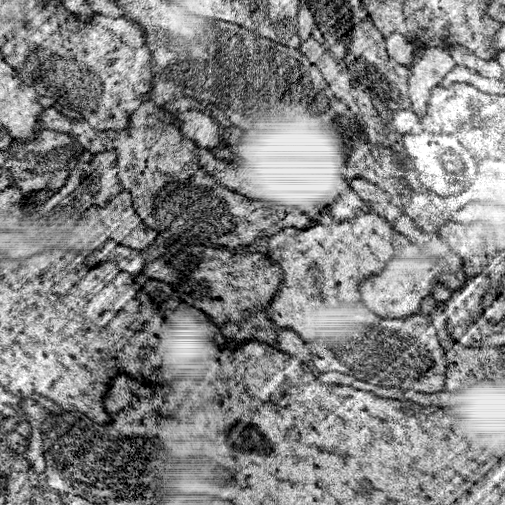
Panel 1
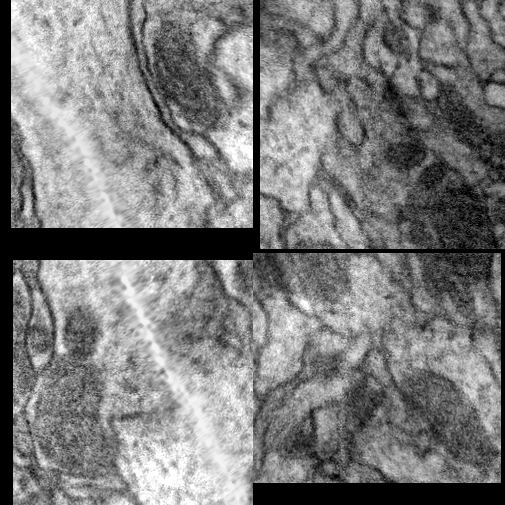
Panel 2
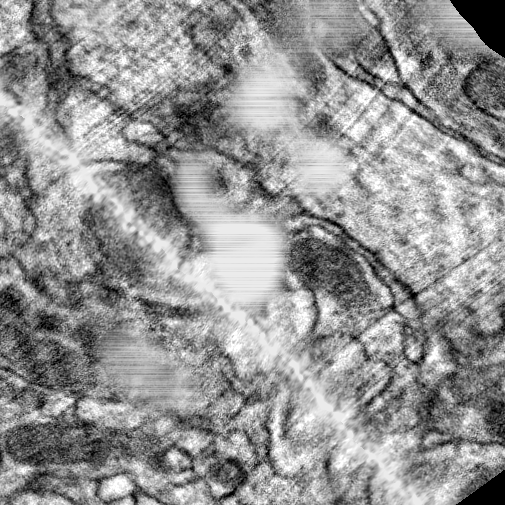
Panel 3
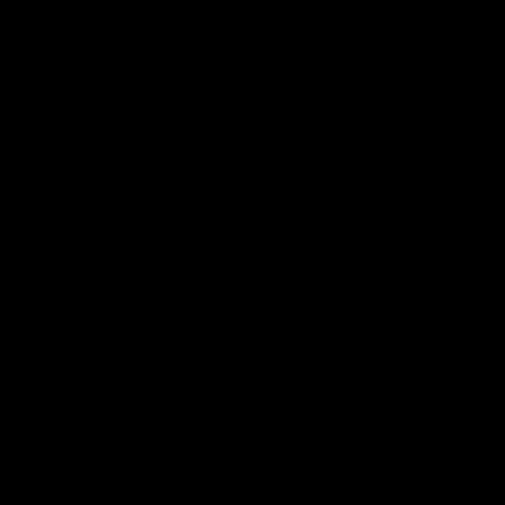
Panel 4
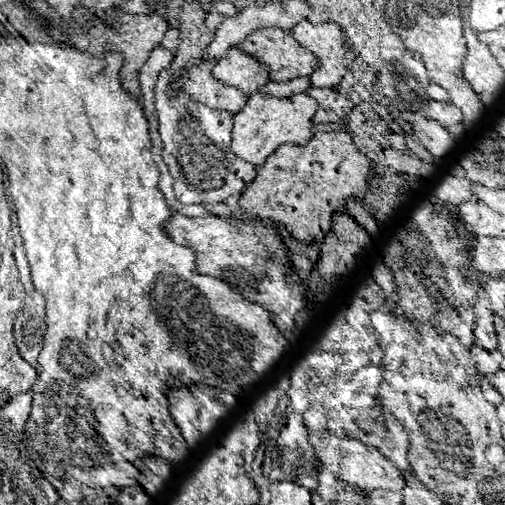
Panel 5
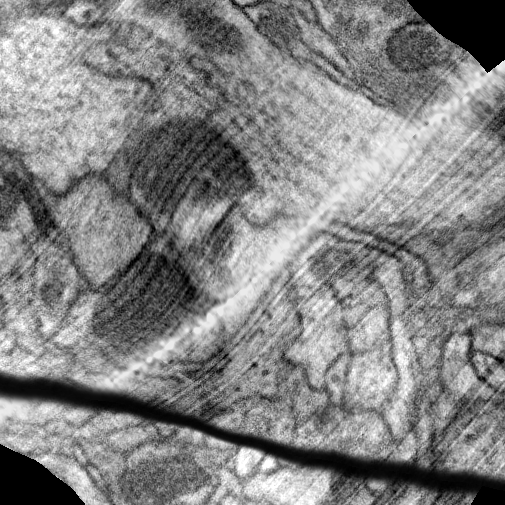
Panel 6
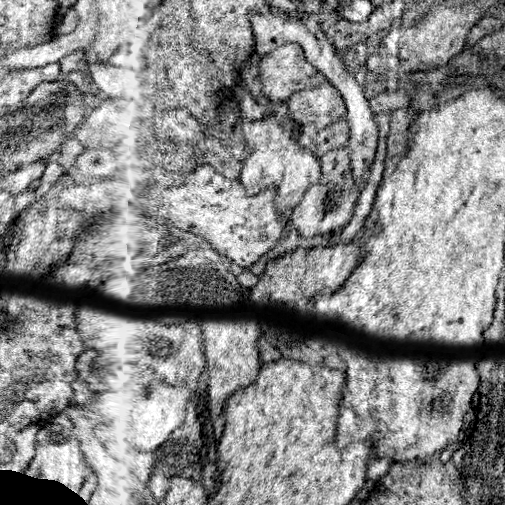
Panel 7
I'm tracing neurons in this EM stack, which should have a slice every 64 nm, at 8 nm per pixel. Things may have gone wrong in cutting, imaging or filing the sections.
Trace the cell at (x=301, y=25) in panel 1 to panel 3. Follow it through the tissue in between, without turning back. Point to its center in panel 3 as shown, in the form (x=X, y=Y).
(x=60, y=400)

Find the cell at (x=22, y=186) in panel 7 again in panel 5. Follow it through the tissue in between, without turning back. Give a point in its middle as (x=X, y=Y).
(x=501, y=201)

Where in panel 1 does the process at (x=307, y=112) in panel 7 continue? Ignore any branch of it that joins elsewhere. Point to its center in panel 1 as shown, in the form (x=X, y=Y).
(x=465, y=322)

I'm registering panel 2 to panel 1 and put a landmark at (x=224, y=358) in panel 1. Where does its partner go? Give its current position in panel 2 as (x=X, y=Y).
(x=187, y=265)

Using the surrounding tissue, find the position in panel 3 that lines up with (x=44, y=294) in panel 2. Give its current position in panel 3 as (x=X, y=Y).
(x=362, y=81)

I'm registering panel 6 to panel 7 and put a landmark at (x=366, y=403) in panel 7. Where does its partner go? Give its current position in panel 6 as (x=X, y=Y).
(x=125, y=49)

